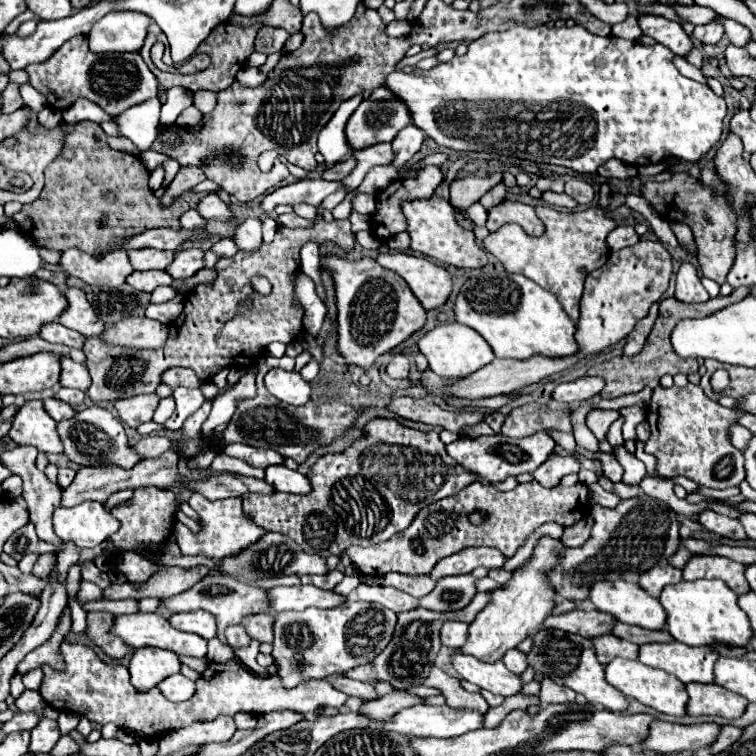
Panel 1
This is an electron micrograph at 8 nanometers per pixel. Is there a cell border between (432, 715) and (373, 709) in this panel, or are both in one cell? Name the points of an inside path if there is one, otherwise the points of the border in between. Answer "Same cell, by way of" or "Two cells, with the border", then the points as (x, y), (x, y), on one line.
Two cells, with the border (381, 722), (390, 720), (394, 716), (394, 713), (403, 710), (403, 708), (408, 708), (422, 703)

